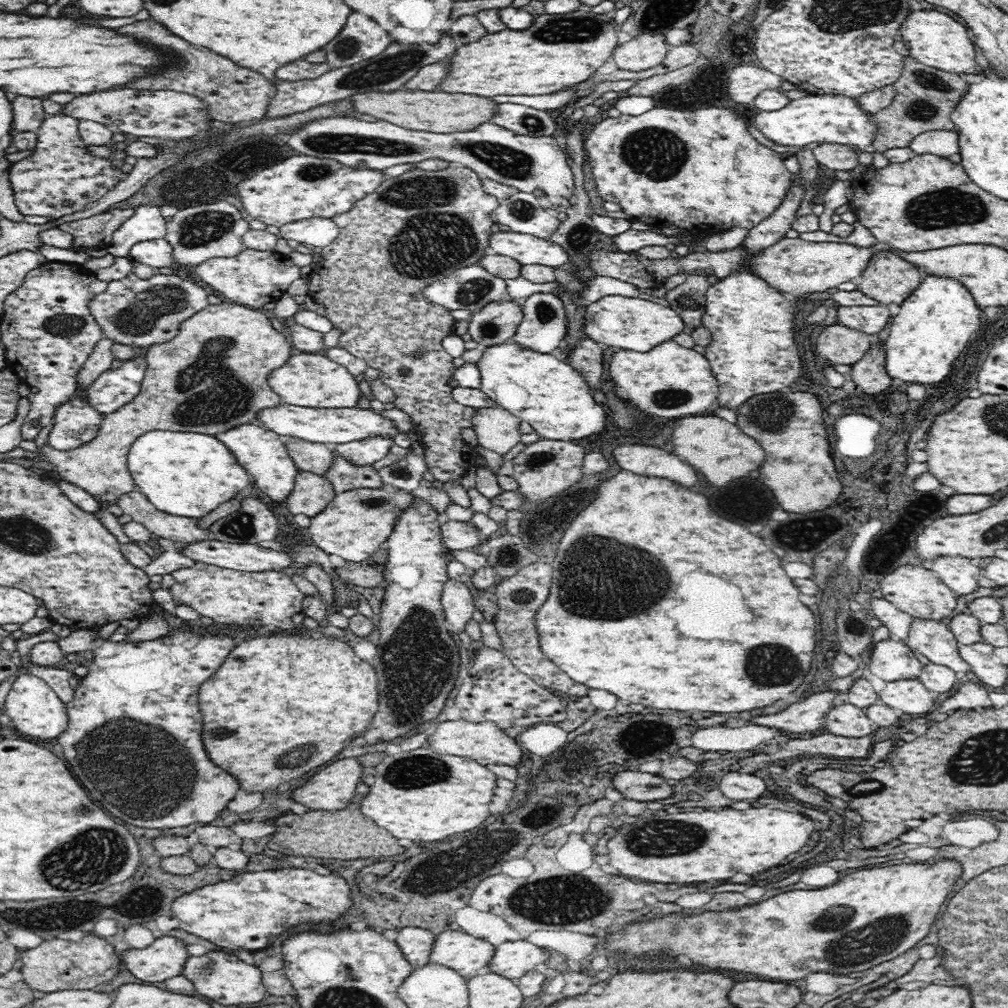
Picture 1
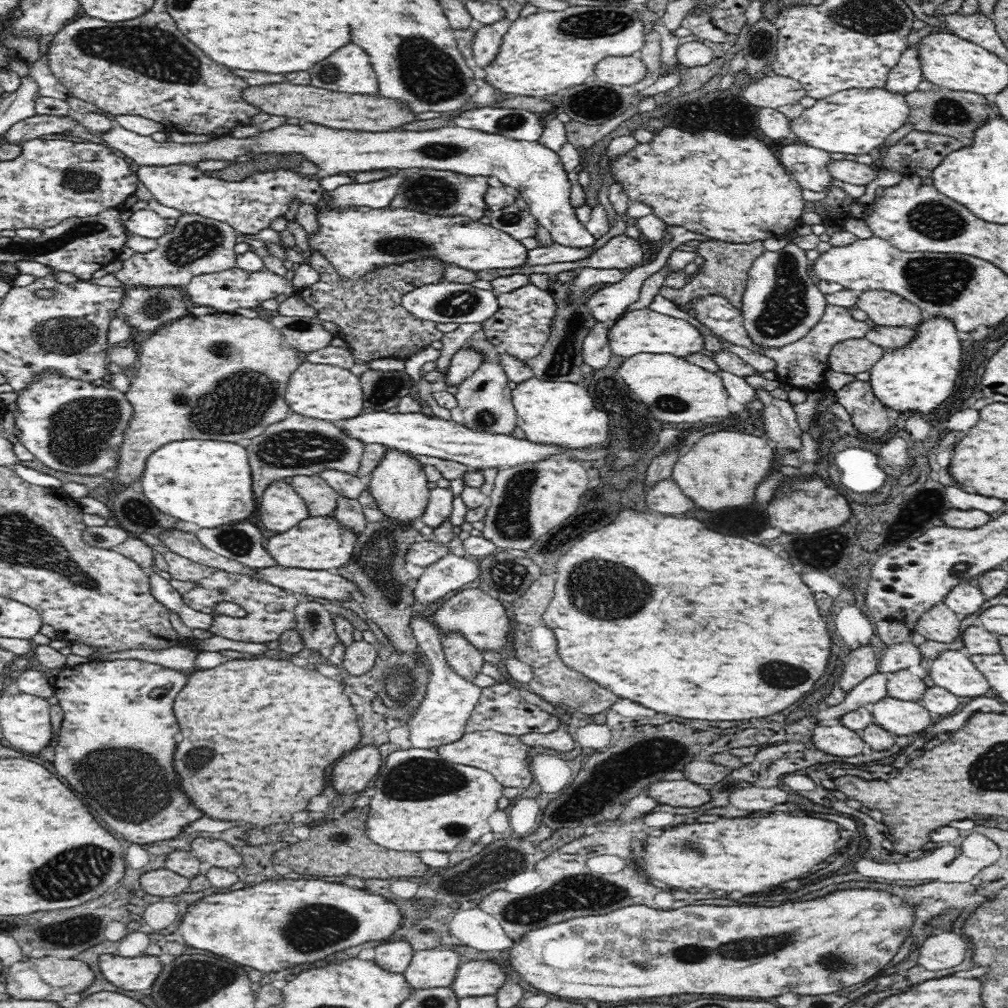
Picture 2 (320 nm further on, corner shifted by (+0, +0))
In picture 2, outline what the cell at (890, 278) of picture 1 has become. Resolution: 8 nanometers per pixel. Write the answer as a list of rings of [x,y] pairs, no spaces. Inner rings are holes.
[[[874,290],[863,291],[854,308],[867,312],[869,319],[882,326],[906,326],[911,329],[922,322],[922,309],[909,299],[902,298],[896,291]]]

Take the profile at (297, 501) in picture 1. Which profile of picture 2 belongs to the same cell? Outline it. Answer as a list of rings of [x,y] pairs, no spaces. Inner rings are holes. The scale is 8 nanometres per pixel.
[[[294,476],[291,486],[304,499],[310,517],[333,515],[339,494],[321,477]]]

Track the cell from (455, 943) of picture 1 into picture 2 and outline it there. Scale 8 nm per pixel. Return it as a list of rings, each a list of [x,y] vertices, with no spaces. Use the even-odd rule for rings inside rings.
[[[451,950],[414,951],[408,968],[403,972],[413,990],[423,987],[450,987],[455,979],[461,958]]]

